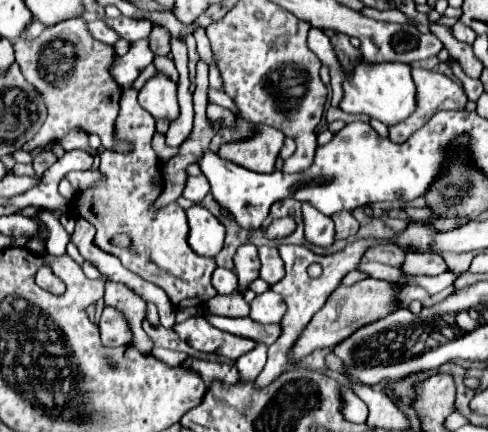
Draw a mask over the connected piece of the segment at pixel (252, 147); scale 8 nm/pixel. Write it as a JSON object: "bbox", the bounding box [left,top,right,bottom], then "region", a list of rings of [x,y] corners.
{"bbox":[218,124,284,172],"region":[[[258,124],[250,138],[238,142],[226,142],[220,146],[218,156],[236,162],[252,172],[274,172],[276,158],[284,146],[284,134],[276,128]]]}

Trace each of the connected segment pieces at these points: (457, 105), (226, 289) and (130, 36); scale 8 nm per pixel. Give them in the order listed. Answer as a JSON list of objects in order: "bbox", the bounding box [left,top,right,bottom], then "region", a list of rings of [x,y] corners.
[{"bbox":[390,68,468,142],"region":[[[414,68],[412,78],[418,88],[418,92],[416,92],[418,108],[408,120],[390,128],[392,142],[408,140],[412,136],[412,132],[422,128],[430,120],[432,114],[436,114],[440,110],[464,110],[466,102],[468,102],[462,86],[452,82],[448,76],[444,76],[440,72]]]},{"bbox":[212,268,236,294],"region":[[[216,268],[212,274],[212,284],[220,294],[230,294],[236,290],[236,274],[228,268]]]},{"bbox":[104,16,152,44],"region":[[[120,16],[116,20],[108,20],[104,18],[104,22],[116,30],[124,40],[128,40],[130,44],[134,44],[136,40],[142,40],[150,34],[152,30],[152,22],[148,20],[134,20],[134,18],[126,18],[126,16]]]}]

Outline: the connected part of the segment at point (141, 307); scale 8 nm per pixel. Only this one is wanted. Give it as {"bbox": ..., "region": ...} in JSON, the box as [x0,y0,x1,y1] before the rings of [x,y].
{"bbox":[104,280,152,350],"region":[[[106,280],[104,291],[105,305],[114,306],[118,310],[122,310],[132,326],[134,338],[132,344],[138,346],[140,350],[150,350],[152,342],[146,336],[146,332],[142,330],[142,320],[146,318],[146,300],[142,296],[138,296],[134,290],[130,290],[126,284],[122,282],[112,282]]]}

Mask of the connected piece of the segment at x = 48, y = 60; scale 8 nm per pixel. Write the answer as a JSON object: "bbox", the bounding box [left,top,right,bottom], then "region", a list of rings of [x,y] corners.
{"bbox":[14,20,132,152],"region":[[[66,20],[52,28],[46,28],[34,42],[18,38],[14,42],[16,62],[24,78],[44,96],[48,108],[48,118],[40,132],[24,144],[24,150],[46,146],[62,140],[72,128],[84,128],[88,134],[98,134],[105,139],[105,148],[129,152],[132,145],[119,140],[114,135],[114,125],[119,113],[118,102],[122,88],[110,74],[110,68],[116,60],[114,46],[98,42],[92,38],[88,24],[84,20]]]}

